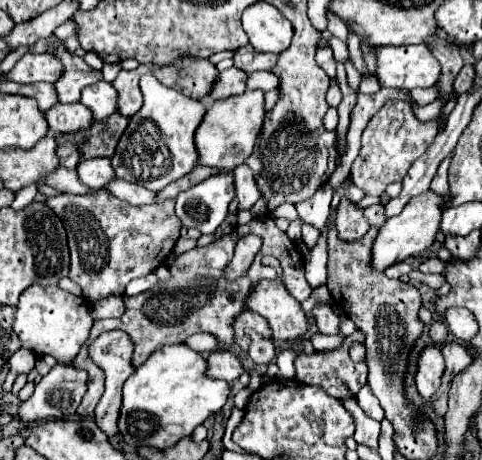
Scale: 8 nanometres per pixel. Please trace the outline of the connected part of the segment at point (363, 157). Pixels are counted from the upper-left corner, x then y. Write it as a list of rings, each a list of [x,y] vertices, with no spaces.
[[[387,101],[363,131],[361,153],[351,167],[353,183],[364,190],[366,195],[380,197],[387,189],[387,185],[403,181],[413,161],[419,159],[425,153],[425,149],[429,149],[435,135],[437,135],[437,121],[421,123],[415,119],[409,103]]]

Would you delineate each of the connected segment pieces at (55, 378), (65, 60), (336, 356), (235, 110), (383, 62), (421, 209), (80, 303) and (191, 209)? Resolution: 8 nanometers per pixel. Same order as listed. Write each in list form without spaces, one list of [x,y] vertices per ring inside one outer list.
[[[55,365],[35,387],[35,393],[21,403],[19,417],[23,421],[45,421],[45,419],[67,419],[73,417],[83,395],[87,393],[87,371],[73,365]]]
[[[57,37],[51,39],[51,45],[47,49],[47,53],[55,55],[61,63],[63,63],[63,73],[61,77],[55,81],[55,89],[57,89],[57,97],[61,103],[77,103],[81,97],[81,89],[87,85],[93,85],[97,81],[101,81],[101,71],[91,69],[83,57],[71,55],[65,47],[65,43]]]
[[[355,331],[353,335],[345,337],[345,341],[331,349],[331,351],[315,351],[315,353],[299,353],[295,357],[295,379],[305,383],[305,385],[319,385],[323,387],[331,397],[343,401],[343,399],[355,399],[355,395],[359,393],[359,389],[367,383],[367,365],[361,361],[353,361],[349,355],[349,347],[351,343],[363,343],[365,335],[361,331]]]
[[[245,91],[243,95],[225,101],[215,101],[207,109],[201,125],[195,131],[199,165],[223,171],[233,171],[237,165],[241,165],[253,153],[253,143],[261,131],[263,117],[265,117],[263,91]]]
[[[401,45],[371,49],[377,57],[375,75],[381,87],[405,89],[431,87],[439,77],[439,65],[425,45]]]
[[[425,191],[423,195],[413,197],[413,201],[409,201],[397,217],[387,219],[385,225],[379,229],[379,235],[373,245],[373,269],[385,271],[393,263],[399,263],[411,255],[421,255],[423,251],[427,251],[433,245],[435,235],[439,233],[441,213],[449,201],[451,195],[437,195],[435,191]]]
[[[35,285],[33,289],[25,289],[13,319],[13,331],[21,339],[21,345],[37,355],[51,355],[57,363],[69,363],[77,357],[81,345],[89,339],[91,325],[93,319],[85,297],[67,293],[57,285]]]
[[[217,173],[181,193],[175,211],[183,227],[197,227],[203,235],[215,233],[215,229],[225,221],[233,197],[233,173]]]

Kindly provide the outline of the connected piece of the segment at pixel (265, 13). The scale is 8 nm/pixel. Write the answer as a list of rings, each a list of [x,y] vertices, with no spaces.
[[[257,1],[243,11],[243,31],[257,53],[281,53],[289,47],[293,37],[293,27],[281,13],[265,3]]]

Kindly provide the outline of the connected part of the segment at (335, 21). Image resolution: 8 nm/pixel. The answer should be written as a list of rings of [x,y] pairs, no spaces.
[[[326,11],[328,25],[327,30],[335,37],[339,38],[343,42],[347,43],[349,31],[346,25],[336,15],[333,15],[331,11]]]

